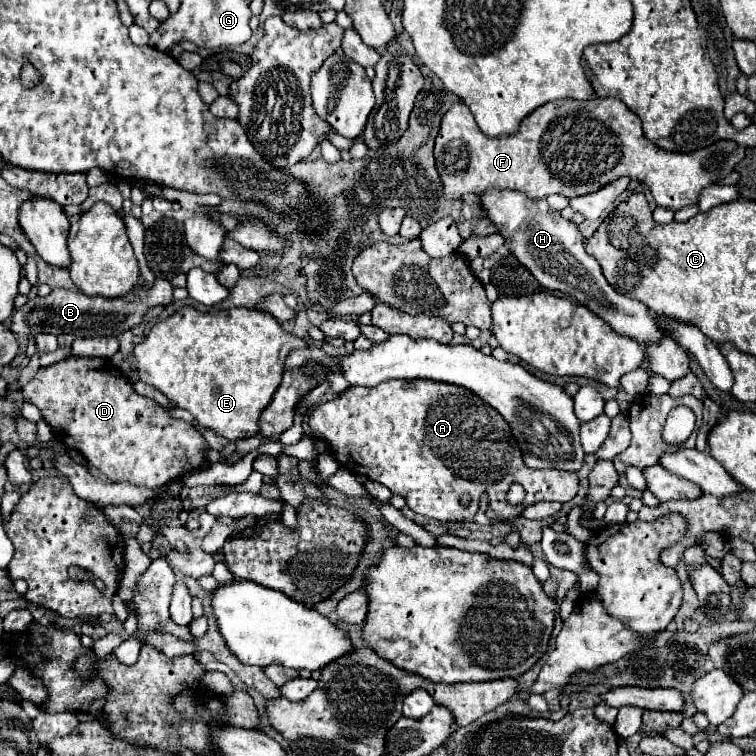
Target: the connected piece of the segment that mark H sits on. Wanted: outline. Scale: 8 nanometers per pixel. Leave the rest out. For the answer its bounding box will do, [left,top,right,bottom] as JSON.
[481,189,663,345]

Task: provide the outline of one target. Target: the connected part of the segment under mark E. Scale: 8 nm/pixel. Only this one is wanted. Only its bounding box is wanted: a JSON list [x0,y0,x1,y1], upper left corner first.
[133,305,308,441]

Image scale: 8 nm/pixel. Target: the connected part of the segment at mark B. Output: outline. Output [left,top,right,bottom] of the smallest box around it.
[11,279,173,337]

